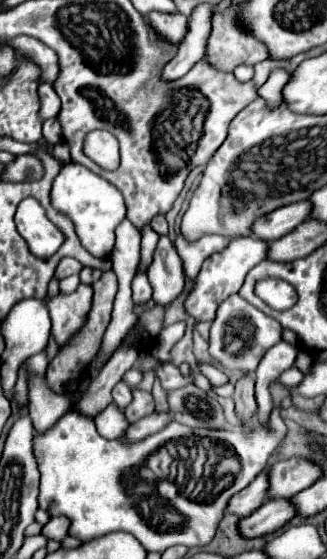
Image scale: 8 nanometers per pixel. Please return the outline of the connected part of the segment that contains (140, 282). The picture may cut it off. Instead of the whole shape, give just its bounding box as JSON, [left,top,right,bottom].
[132,270,152,304]

